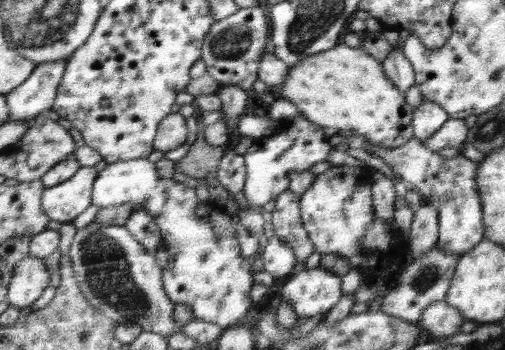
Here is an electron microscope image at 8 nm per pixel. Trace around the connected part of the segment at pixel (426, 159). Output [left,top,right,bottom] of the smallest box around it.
[342,133,486,256]

